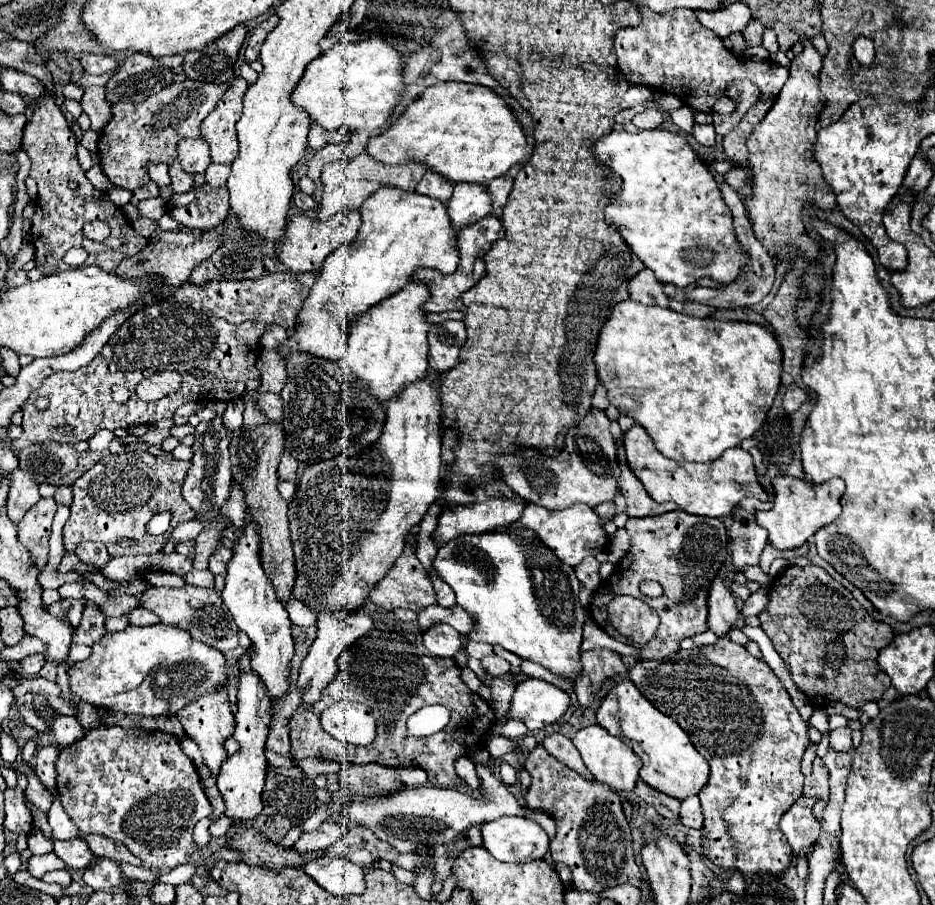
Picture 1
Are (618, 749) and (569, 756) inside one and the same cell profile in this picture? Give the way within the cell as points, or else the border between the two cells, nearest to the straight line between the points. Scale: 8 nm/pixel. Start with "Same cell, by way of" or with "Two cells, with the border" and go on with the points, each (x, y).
Two cells, with the border (571, 736), (574, 746), (576, 746), (578, 752), (580, 752), (582, 760), (586, 765), (586, 768), (588, 768), (589, 773), (593, 774), (595, 781)

